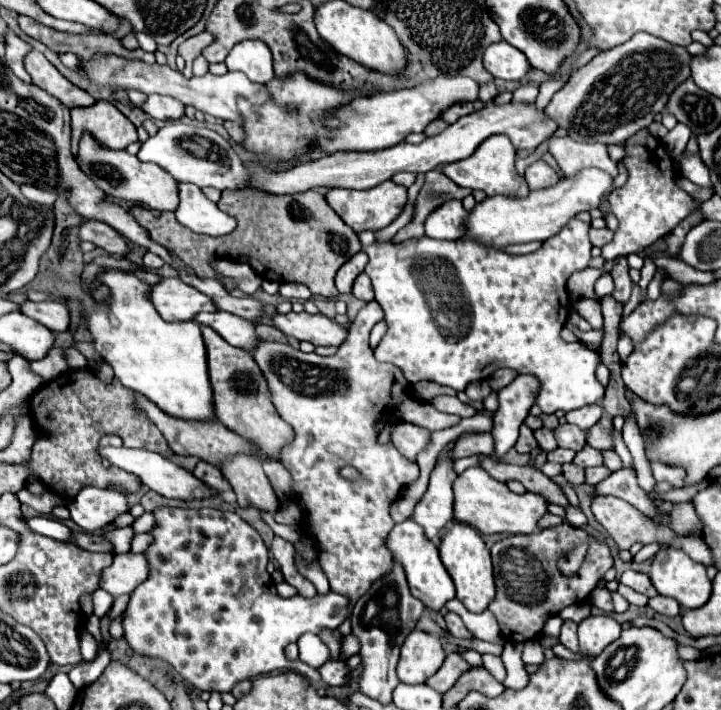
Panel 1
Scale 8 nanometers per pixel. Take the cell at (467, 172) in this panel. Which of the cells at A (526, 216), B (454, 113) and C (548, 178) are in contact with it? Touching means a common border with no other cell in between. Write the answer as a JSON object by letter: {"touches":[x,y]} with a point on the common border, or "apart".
{"A":{"touches":[510,196]},"B":"apart","C":{"touches":[527,183]}}

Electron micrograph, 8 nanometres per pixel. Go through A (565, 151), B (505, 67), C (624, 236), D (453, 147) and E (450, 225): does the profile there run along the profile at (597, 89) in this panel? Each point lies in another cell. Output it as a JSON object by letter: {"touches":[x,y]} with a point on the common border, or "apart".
{"A":{"touches":[585,142]},"B":"apart","C":{"touches":[628,139]},"D":{"touches":[551,117]},"E":"apart"}

